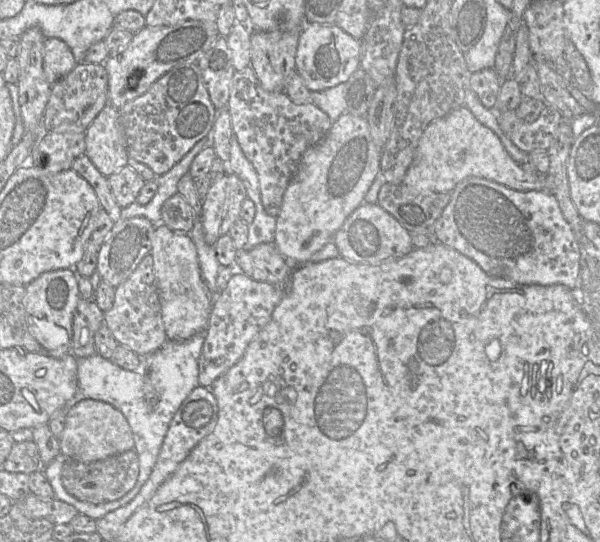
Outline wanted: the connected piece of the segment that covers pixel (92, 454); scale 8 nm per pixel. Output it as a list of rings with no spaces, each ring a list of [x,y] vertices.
[[[93,399],[81,400],[69,410],[59,444],[63,455],[83,463],[134,450],[132,431],[124,415],[110,404]]]

